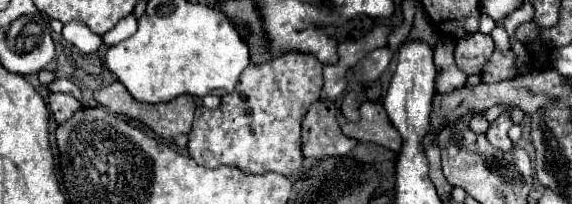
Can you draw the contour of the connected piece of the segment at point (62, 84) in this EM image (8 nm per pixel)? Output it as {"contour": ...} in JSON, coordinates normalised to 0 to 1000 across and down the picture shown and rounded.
{"contour":[[[96,387],[96,397],[89,407],[86,446],[96,446],[96,456],[124,456],[124,466],[131,466],[138,495],[145,495],[138,426],[135,426],[131,407],[124,407],[121,387]]]}

